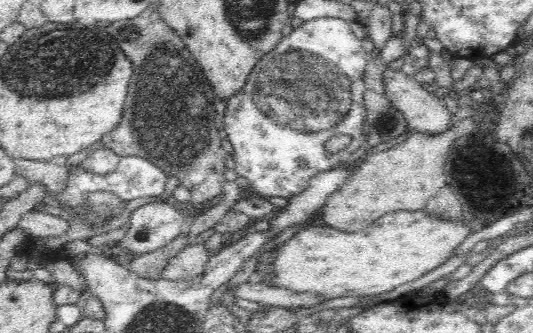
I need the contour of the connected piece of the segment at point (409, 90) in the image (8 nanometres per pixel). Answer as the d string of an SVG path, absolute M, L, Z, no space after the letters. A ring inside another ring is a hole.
M386 69L383 75L387 100L407 119L410 131L442 134L451 127L450 112L444 102L433 92L428 92L416 77L408 76L398 69Z

